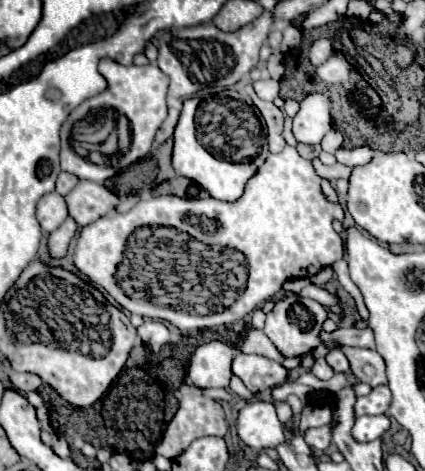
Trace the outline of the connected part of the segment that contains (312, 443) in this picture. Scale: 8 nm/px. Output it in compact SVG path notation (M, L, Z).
M332 424L322 426L322 428L310 428L304 438L306 438L310 448L326 450L330 446L330 434L332 434Z

